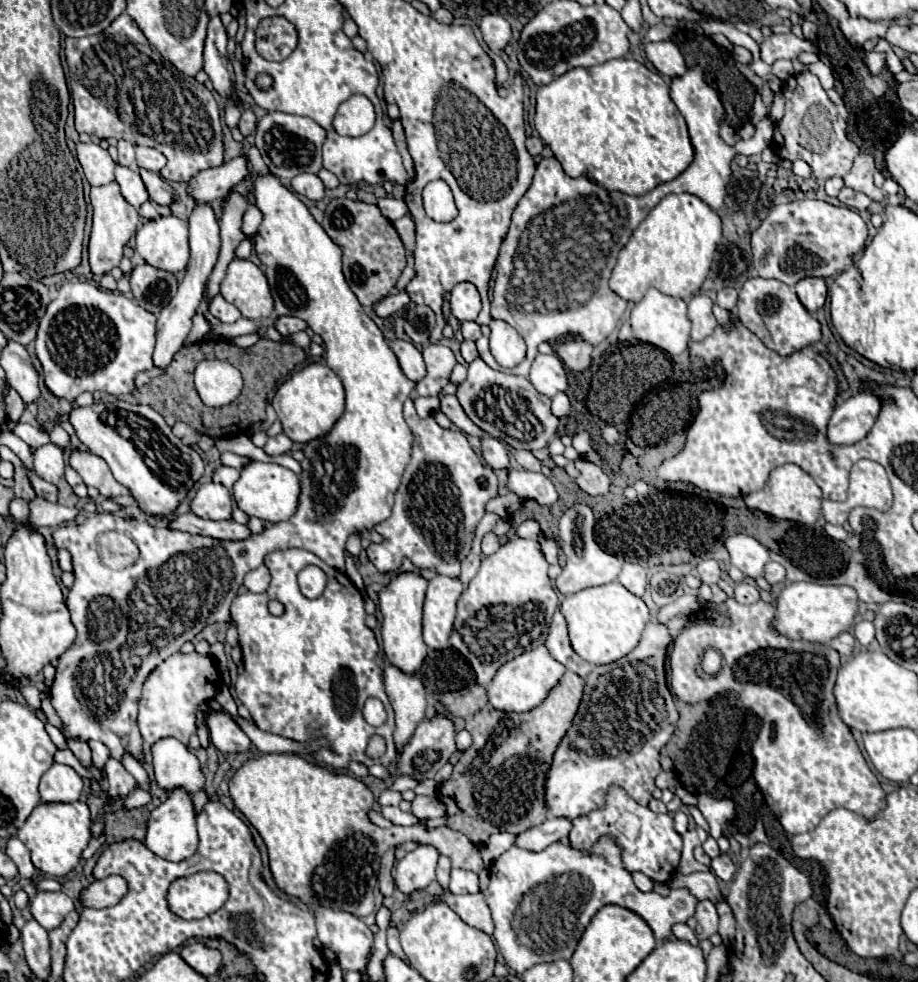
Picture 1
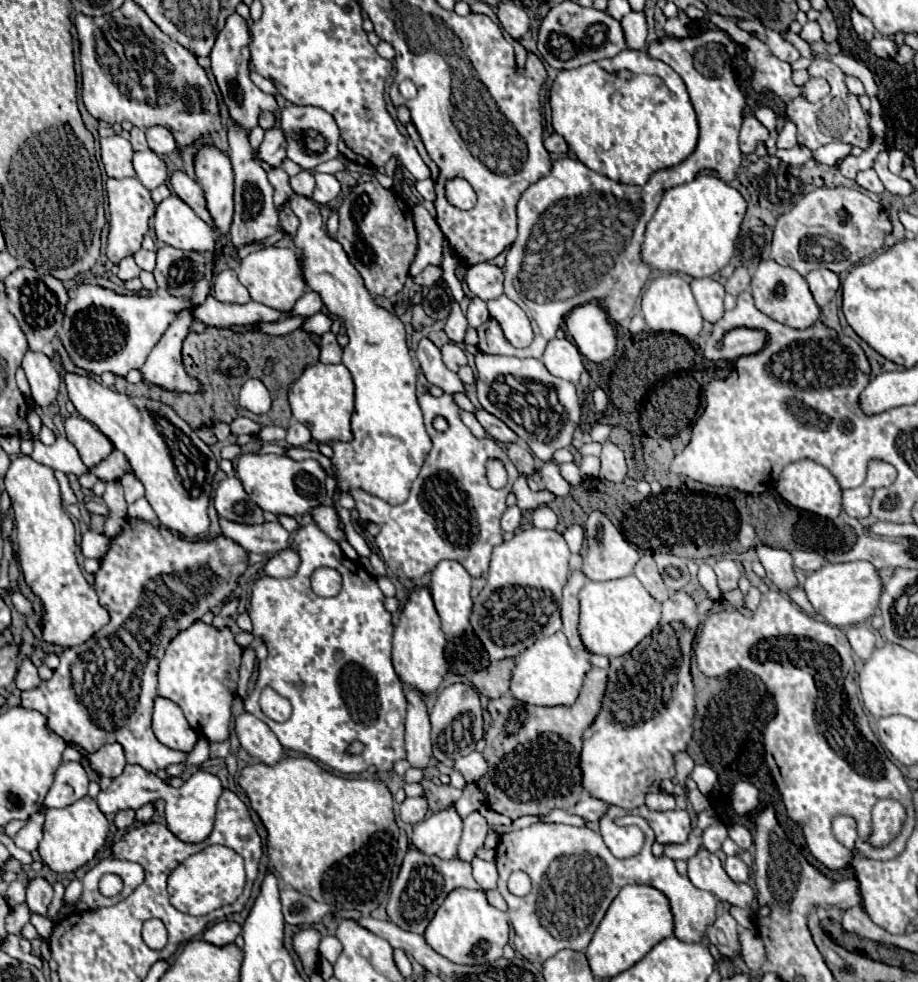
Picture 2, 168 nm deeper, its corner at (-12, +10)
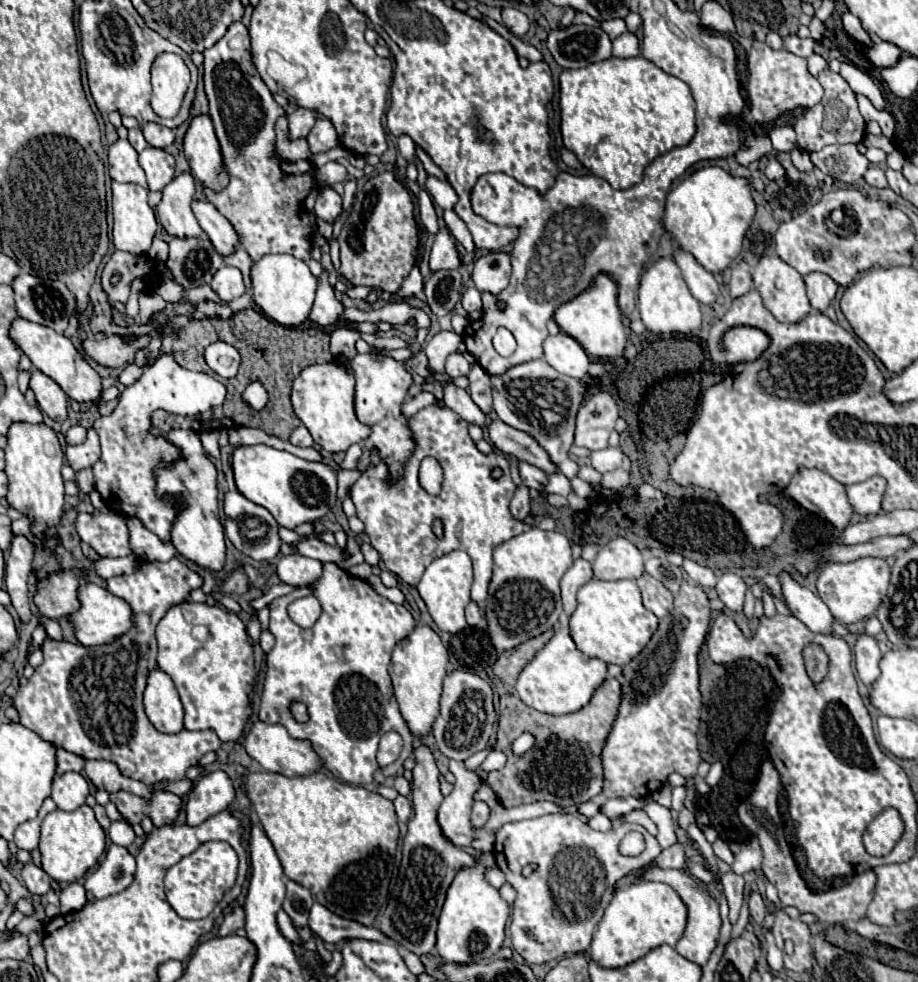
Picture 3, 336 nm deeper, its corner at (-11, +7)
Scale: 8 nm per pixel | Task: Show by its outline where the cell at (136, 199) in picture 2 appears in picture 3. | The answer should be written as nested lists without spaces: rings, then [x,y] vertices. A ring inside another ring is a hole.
[[[113,182],[113,244],[117,250],[147,254],[157,220],[147,204],[147,190],[137,184]]]

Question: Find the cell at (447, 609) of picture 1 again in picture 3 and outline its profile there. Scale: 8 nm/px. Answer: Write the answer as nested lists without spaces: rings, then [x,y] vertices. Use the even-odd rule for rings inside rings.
[[[453,550],[441,558],[435,558],[423,572],[421,582],[417,584],[417,590],[423,598],[423,602],[429,608],[431,618],[439,626],[439,630],[457,634],[461,632],[467,622],[465,622],[465,606],[471,602],[469,590],[471,590],[473,574],[471,574],[471,558],[463,550]]]

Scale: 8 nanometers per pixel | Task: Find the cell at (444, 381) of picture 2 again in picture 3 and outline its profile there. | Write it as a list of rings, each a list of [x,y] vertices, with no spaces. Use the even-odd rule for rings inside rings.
[[[443,382],[441,384],[443,388],[445,388],[445,404],[453,410],[453,412],[457,412],[465,422],[469,422],[469,424],[475,424],[475,426],[479,426],[479,428],[485,428],[487,426],[487,422],[485,422],[485,414],[479,410],[479,406],[471,400],[471,396],[469,396],[469,392],[467,390],[461,390],[461,388],[457,388],[455,384],[451,384],[451,382]]]

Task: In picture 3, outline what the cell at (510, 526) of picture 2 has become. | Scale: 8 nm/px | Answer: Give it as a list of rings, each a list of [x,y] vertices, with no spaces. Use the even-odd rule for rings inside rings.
[[[525,484],[517,486],[517,492],[511,500],[511,514],[519,520],[525,520],[529,514],[529,504],[531,504],[531,496],[529,496],[529,488]]]

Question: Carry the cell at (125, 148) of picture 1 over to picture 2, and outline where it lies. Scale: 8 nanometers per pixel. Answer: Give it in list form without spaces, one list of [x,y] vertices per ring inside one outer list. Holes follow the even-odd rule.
[[[132,127],[132,131],[130,131],[130,143],[132,143],[132,149],[134,151],[146,151],[148,149],[148,143],[146,143],[144,129]]]

